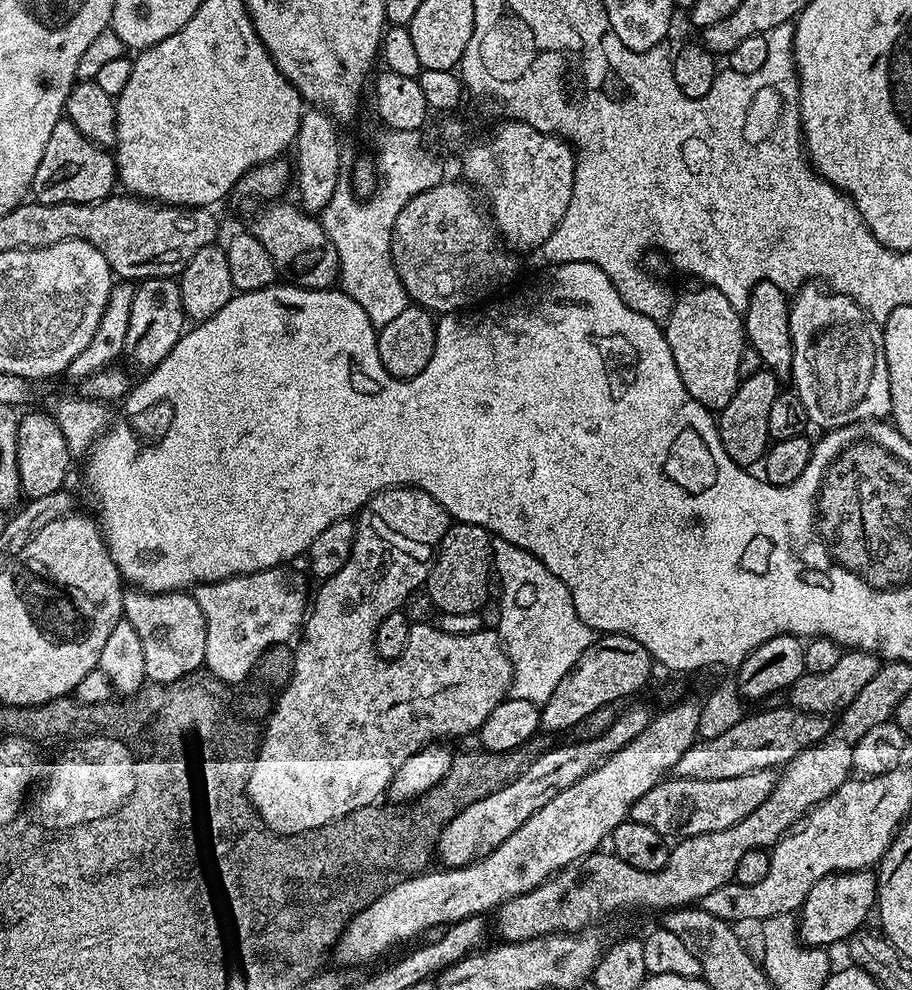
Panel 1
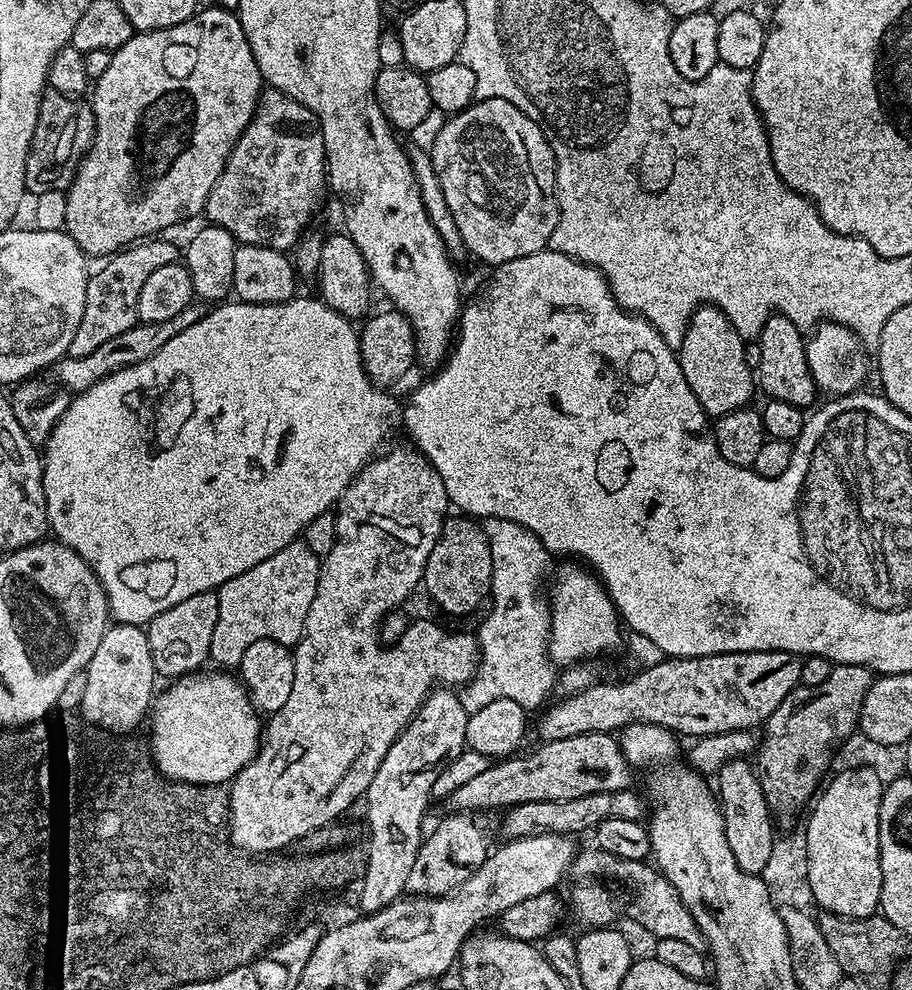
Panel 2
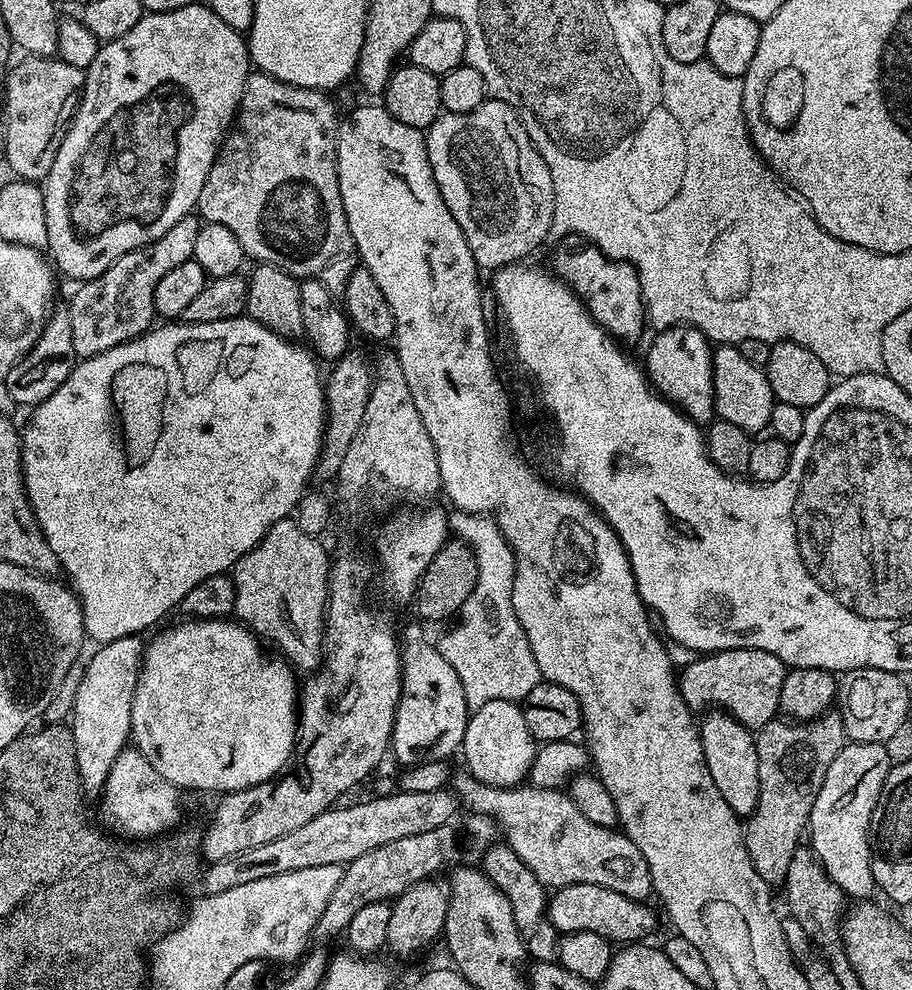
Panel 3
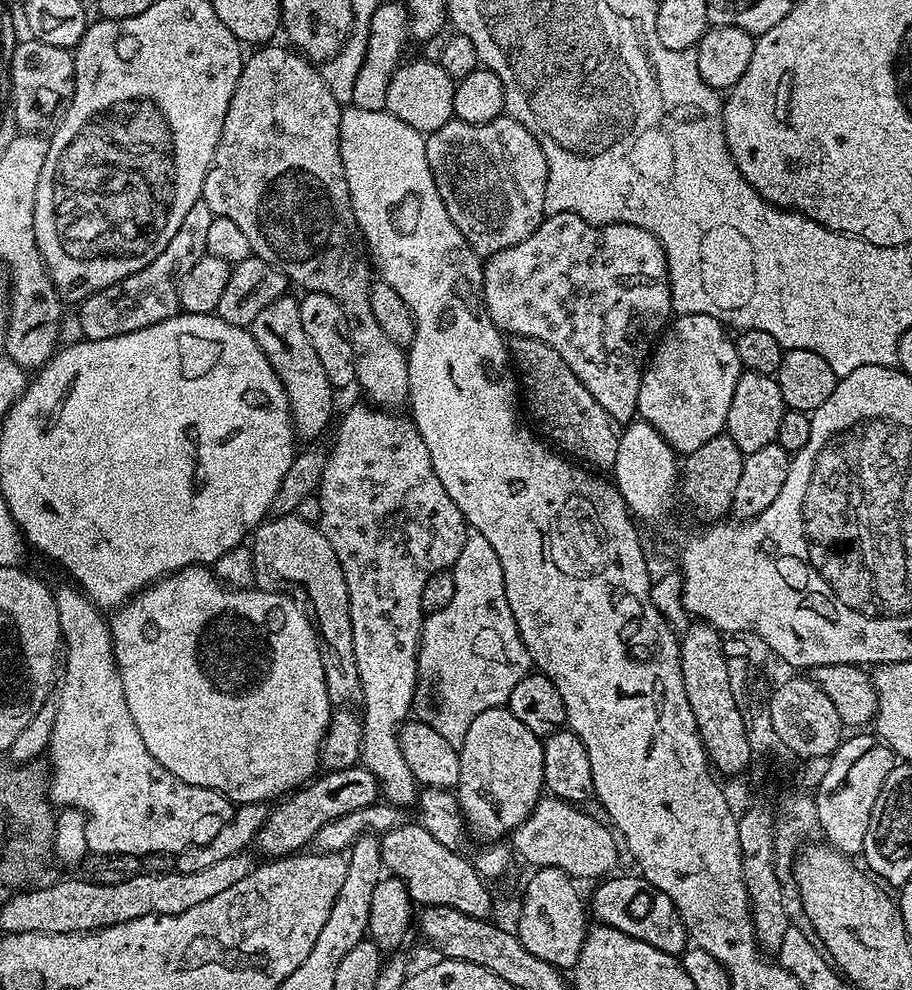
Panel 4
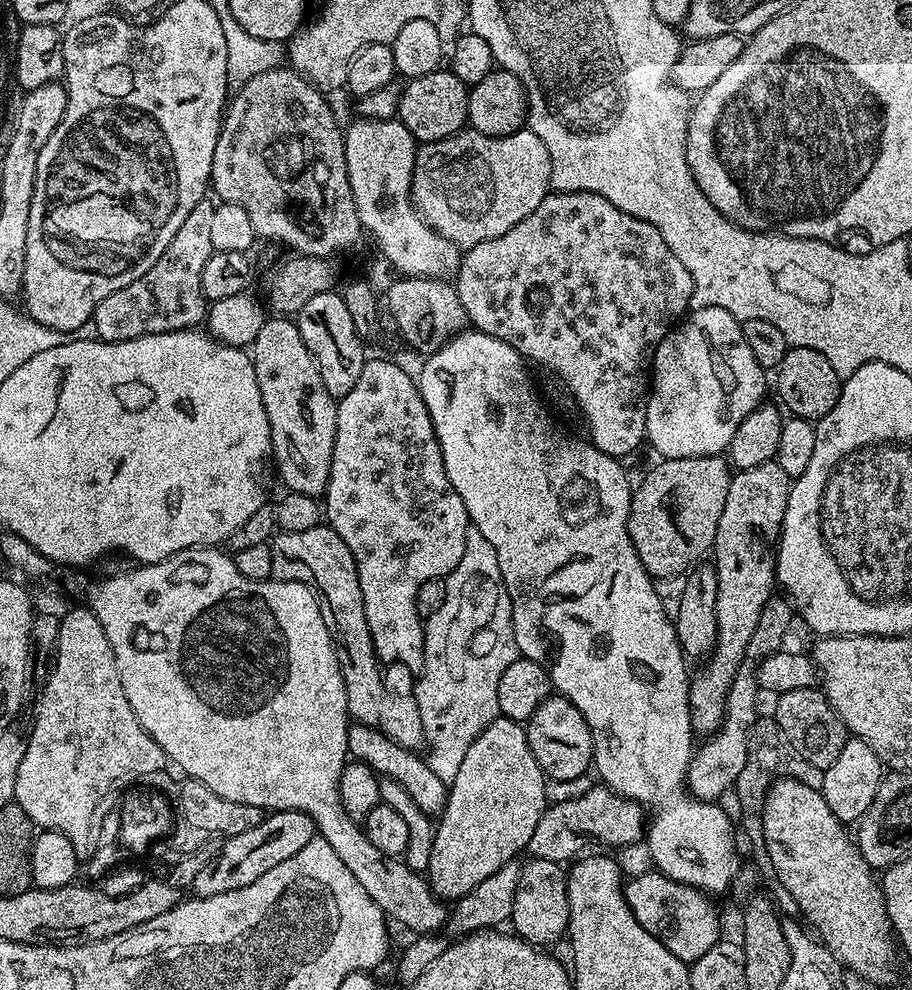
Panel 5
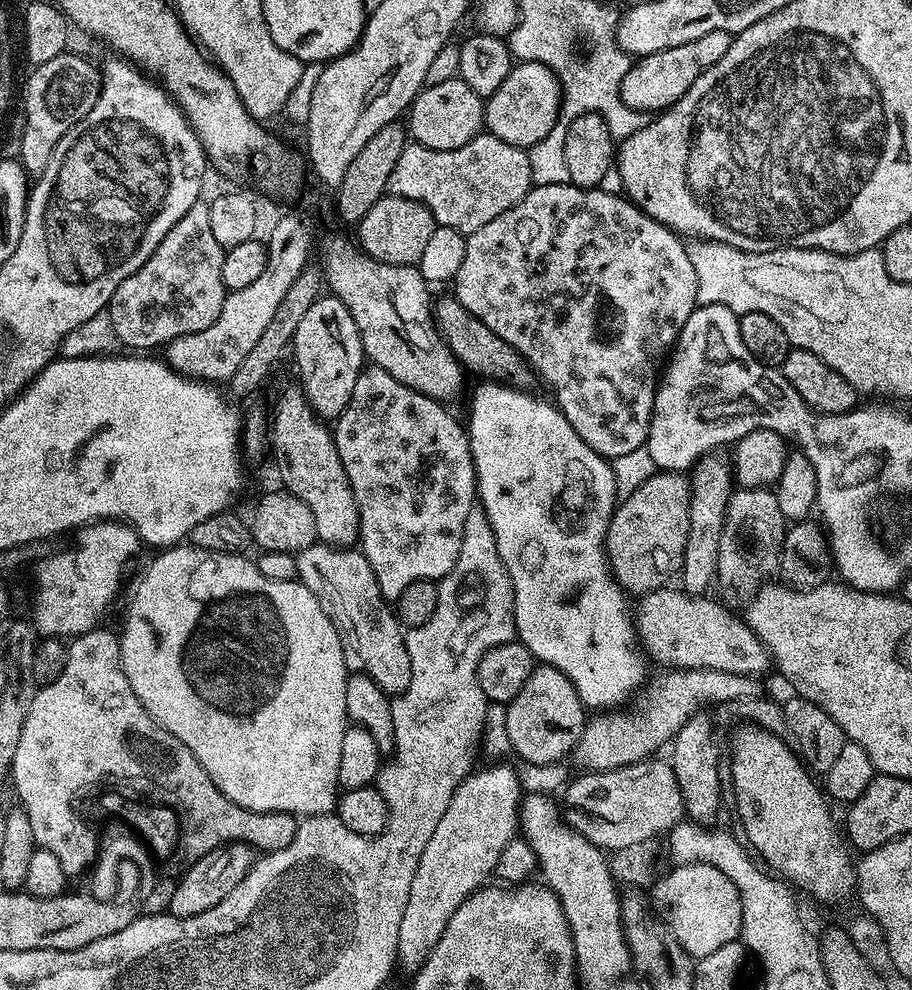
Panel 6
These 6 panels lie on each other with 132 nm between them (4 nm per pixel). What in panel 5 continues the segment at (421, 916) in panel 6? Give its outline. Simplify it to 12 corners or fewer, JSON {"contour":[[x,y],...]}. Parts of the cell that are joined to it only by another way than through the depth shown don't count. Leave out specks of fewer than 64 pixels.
{"contour":[[525,725],[470,742],[426,879],[454,902],[516,860],[549,805]]}

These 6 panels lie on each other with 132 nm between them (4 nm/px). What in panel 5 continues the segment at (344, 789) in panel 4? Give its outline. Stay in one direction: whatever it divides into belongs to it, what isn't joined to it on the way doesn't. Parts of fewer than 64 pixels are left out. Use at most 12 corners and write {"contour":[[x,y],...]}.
{"contour":[[304,812],[265,815],[229,836],[191,895],[242,890],[316,835]]}

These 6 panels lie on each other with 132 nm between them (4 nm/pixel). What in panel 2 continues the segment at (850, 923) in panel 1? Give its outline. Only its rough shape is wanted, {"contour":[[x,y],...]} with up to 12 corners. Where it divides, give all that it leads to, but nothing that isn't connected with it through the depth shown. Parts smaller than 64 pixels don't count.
{"contour":[[868,767],[837,771],[802,828],[813,901],[880,907],[880,799]]}

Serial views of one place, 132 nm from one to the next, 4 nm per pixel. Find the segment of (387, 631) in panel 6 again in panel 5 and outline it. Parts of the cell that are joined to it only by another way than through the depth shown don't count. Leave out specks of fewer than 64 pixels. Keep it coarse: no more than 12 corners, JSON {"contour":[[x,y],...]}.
{"contour":[[277,531],[273,577],[316,593],[349,717],[424,744],[415,695],[384,685],[350,546]]}

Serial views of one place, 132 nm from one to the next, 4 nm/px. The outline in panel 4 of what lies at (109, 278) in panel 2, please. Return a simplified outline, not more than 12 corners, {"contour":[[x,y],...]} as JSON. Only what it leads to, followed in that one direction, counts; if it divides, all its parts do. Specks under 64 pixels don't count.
{"contour":[[194,202],[166,250],[78,305],[86,340],[118,338],[181,311],[213,214]]}

